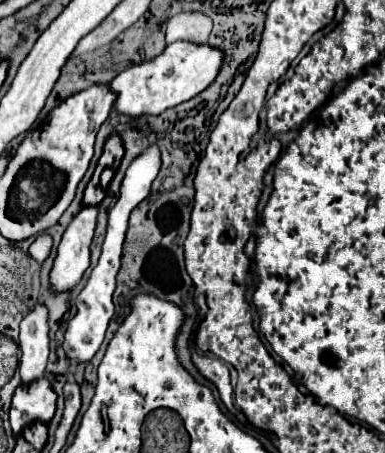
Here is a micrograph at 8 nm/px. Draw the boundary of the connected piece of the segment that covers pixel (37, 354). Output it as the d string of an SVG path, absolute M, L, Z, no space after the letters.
M37 305L23 321L19 335L19 371L21 383L33 383L45 375L47 355L49 355L49 325L47 325L47 309Z

